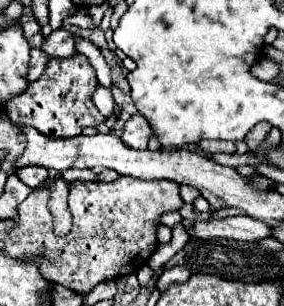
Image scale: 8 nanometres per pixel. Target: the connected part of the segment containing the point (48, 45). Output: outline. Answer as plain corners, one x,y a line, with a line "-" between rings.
59,28
59,30
53,30
45,40
43,44
39,46
49,58
67,58
71,54
75,54
75,42
73,42
73,36

